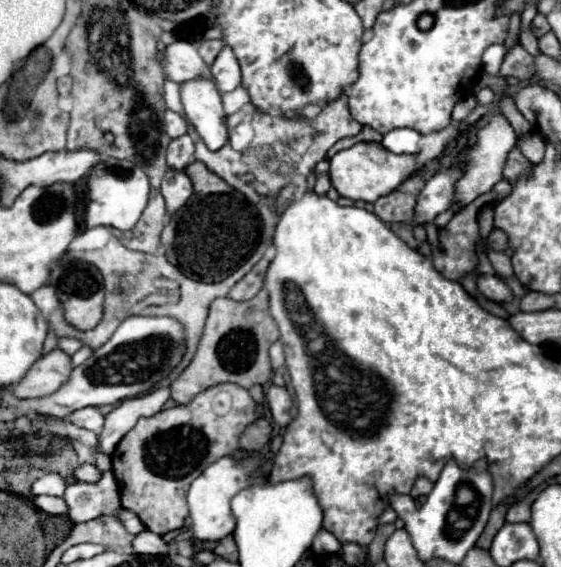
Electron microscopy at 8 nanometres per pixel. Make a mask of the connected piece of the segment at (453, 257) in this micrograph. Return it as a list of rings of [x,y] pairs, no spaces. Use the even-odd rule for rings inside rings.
[[[499,181],[487,195],[481,195],[477,197],[473,203],[469,203],[467,207],[463,207],[449,223],[447,227],[443,227],[439,231],[439,241],[443,245],[443,251],[435,251],[433,255],[433,265],[439,273],[443,273],[447,279],[453,279],[453,281],[459,281],[465,273],[473,271],[475,265],[477,265],[477,255],[475,255],[475,249],[477,249],[477,241],[479,241],[479,225],[475,225],[475,219],[477,219],[477,213],[483,205],[489,205],[491,201],[497,203],[499,199],[507,197],[511,191],[509,183],[507,181]],[[477,239],[477,241],[475,241]]]

